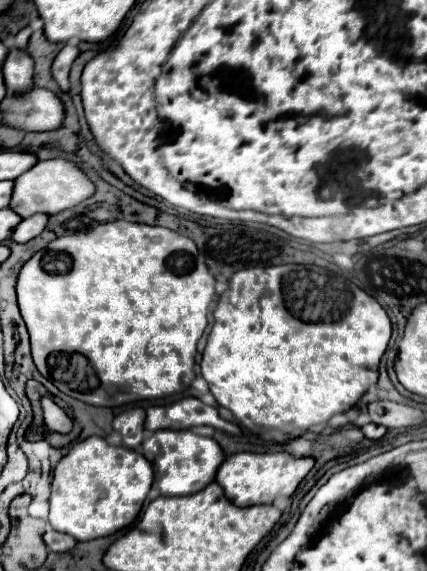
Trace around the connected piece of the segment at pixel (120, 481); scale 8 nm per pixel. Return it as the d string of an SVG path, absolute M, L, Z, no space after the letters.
M102 437L78 441L54 469L48 523L76 541L90 541L128 527L140 513L154 481L152 463L138 451L112 447Z

